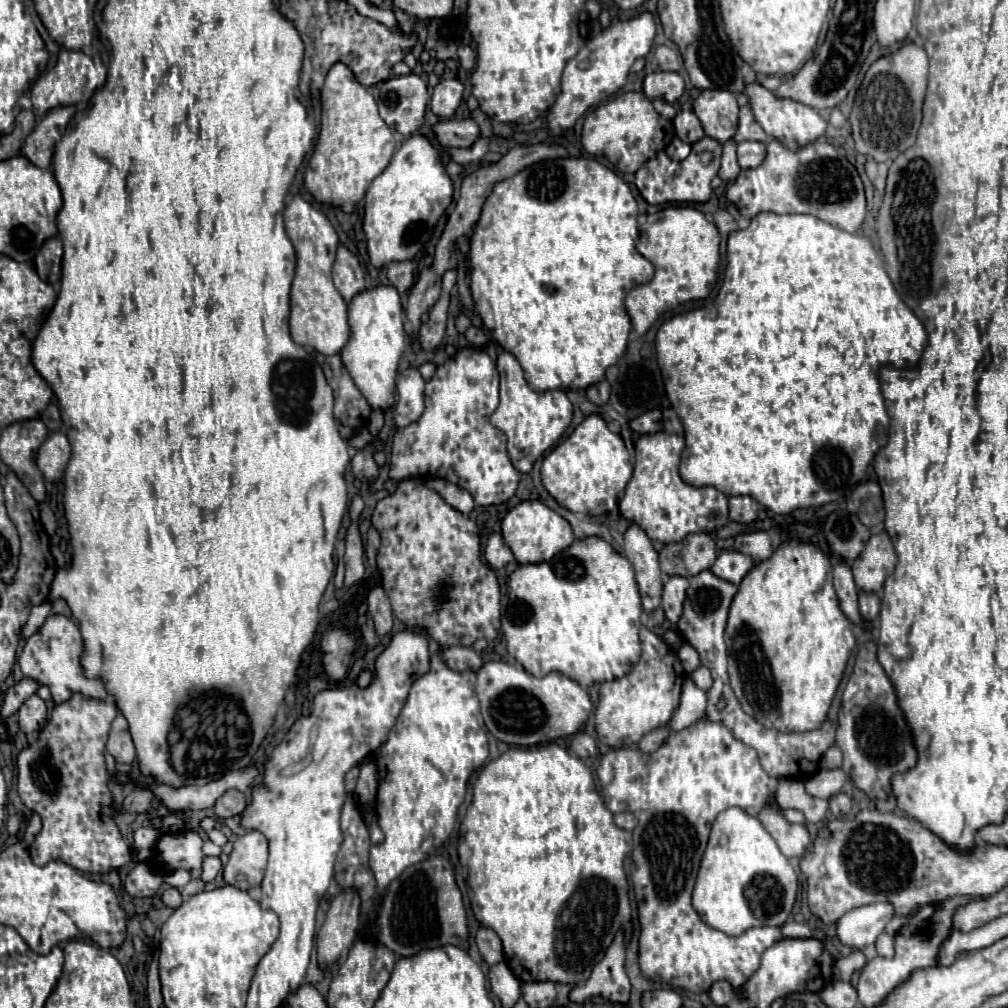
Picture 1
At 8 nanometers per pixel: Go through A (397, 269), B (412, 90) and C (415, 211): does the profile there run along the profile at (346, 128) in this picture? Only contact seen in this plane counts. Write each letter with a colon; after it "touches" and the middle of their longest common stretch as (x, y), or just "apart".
A: apart
B: touches (382, 118)
C: touches (379, 173)

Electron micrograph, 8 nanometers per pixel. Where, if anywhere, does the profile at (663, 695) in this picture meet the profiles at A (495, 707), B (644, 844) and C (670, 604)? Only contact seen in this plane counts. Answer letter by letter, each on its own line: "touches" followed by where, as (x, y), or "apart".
A: touches (594, 710)
B: touches (623, 746)
C: apart

